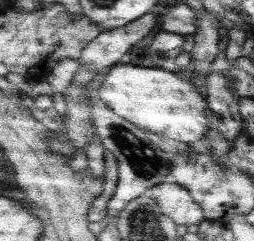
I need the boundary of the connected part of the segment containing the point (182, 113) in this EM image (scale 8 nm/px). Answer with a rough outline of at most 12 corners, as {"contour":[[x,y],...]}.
{"contour":[[116,63],[97,97],[131,125],[193,143],[205,98],[161,67]]}

